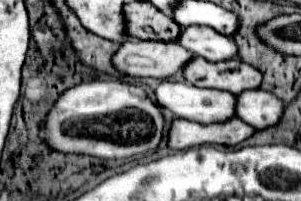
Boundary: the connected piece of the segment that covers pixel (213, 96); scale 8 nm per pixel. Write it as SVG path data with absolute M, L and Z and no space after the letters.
M164 80L154 90L156 102L170 110L176 118L210 124L224 122L234 116L236 96L222 90L196 88L188 82L170 82Z

